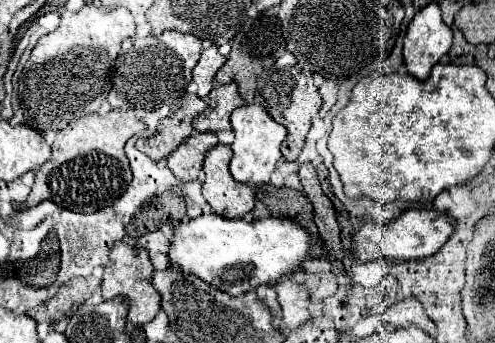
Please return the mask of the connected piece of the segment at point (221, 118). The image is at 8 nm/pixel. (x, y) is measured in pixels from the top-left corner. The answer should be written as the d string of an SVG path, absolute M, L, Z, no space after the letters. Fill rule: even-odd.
M229 83L229 85L211 89L211 93L207 95L207 103L209 107L203 113L199 113L199 117L195 117L193 121L193 127L199 133L205 133L205 131L217 133L217 131L231 129L229 115L233 113L233 109L241 107L245 101L239 97L237 85Z

